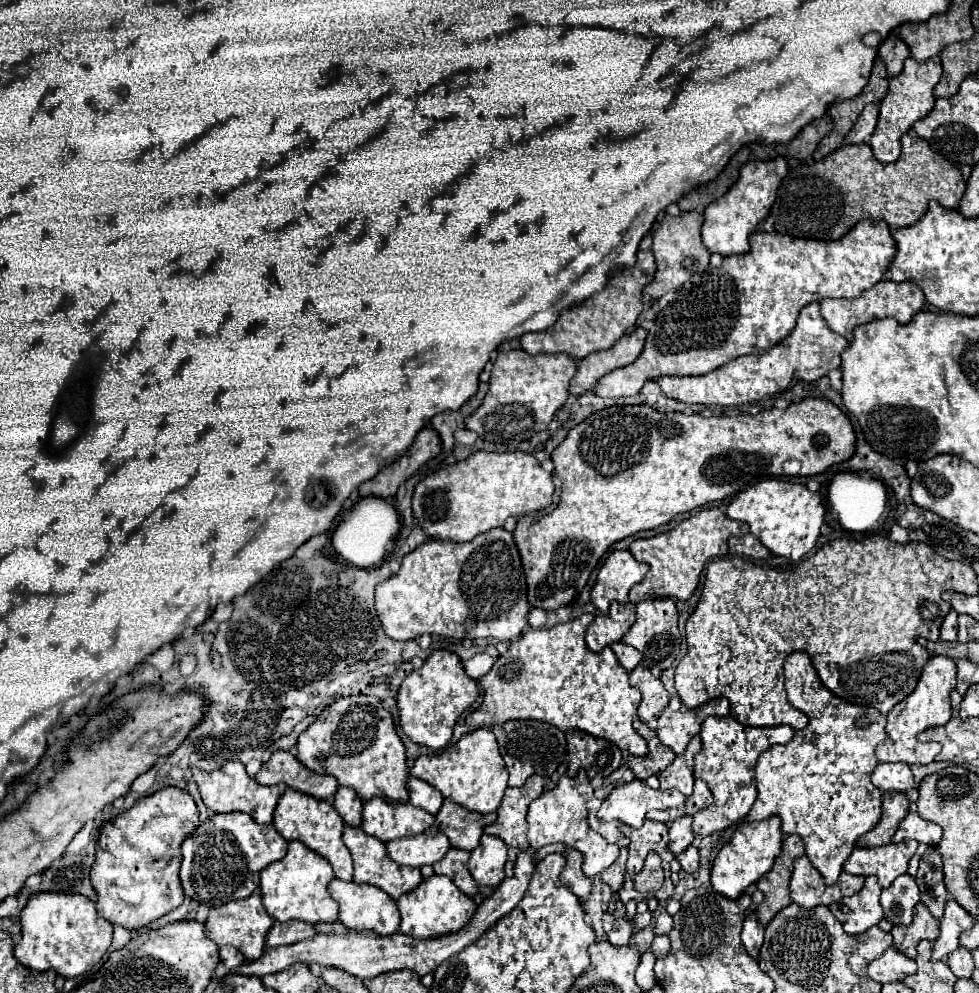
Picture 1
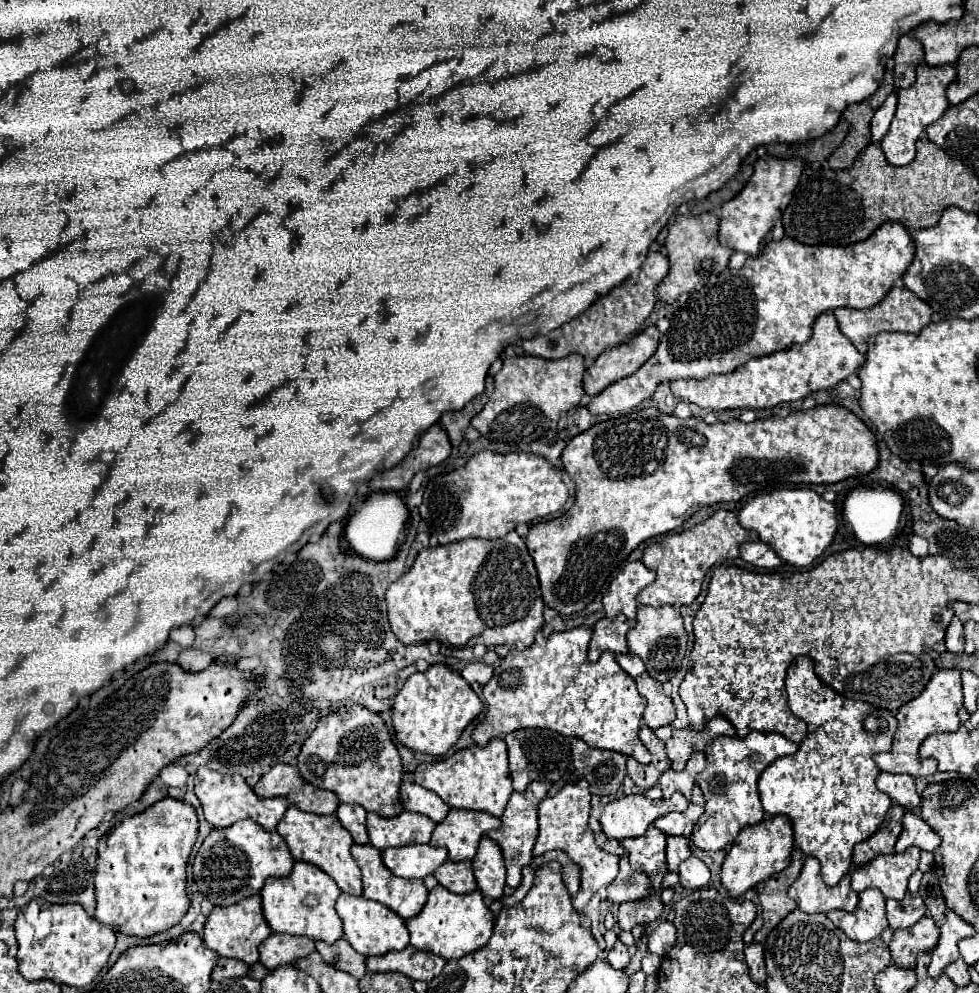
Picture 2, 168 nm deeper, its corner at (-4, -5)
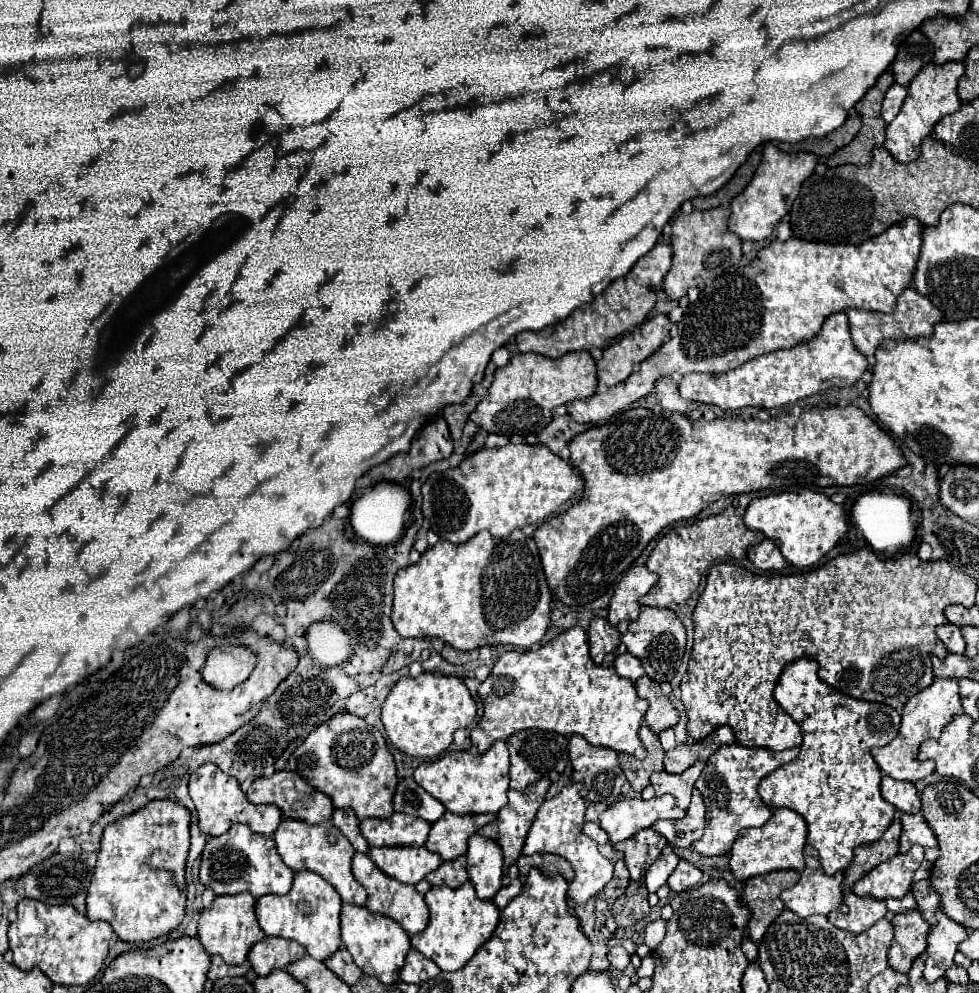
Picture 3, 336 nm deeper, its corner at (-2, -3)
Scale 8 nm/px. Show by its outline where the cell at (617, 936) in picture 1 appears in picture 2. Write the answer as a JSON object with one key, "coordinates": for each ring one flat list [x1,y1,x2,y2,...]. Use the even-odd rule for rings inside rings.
{"coordinates":[[617,939,617,943,613,945,613,949,609,949,607,961,615,969,625,969,629,965,629,947]]}

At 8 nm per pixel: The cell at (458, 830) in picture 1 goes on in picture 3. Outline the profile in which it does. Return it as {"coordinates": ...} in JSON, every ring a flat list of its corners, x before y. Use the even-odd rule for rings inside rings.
{"coordinates":[[445,813,439,821,431,825,429,839,425,847,431,853,437,853,443,861,451,861,455,857,465,855,467,851,467,839,483,825,491,823,495,815,455,815]]}

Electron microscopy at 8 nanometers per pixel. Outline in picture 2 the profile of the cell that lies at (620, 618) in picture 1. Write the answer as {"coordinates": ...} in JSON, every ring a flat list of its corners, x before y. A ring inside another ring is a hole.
{"coordinates":[[625,615,611,619,601,619,593,627,593,637,589,643,589,661,597,661,603,651,613,653,627,653,625,635,629,629,635,627,635,621,627,619]]}

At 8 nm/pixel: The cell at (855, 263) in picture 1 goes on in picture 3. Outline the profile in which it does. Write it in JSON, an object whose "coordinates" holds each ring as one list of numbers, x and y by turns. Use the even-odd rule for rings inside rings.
{"coordinates":[[907,217,905,221,889,227,883,235,871,237,859,245,821,245,801,241,797,237,791,237,787,241,771,241,765,249,759,251,753,263,735,269,731,275,723,275,707,283,707,287,699,293,697,301,687,307,687,313,683,321,677,323,671,339,655,355,651,355,647,363,641,363,635,369,635,375,631,375,631,379,619,383,619,387,595,393,589,399,567,403,567,413,577,423,599,423,603,419,609,419,613,413,621,411,625,405,645,397,659,377,673,373,685,375,691,371,725,373,737,369,759,355,779,349,791,349,799,343,813,339,819,333,823,321,839,311,871,309,891,313,897,305,897,297,903,293,903,289,909,287,917,269,917,259,923,241,921,237,923,225,919,223,919,219]]}

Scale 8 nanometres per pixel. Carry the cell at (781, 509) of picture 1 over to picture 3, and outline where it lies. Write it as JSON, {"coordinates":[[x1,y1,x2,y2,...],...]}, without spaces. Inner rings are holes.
{"coordinates":[[815,491,779,493,753,499,743,519,749,529,761,531,765,537,777,543,779,551,795,567,809,567,817,563,847,533,847,517,843,505,837,505,823,493]]}

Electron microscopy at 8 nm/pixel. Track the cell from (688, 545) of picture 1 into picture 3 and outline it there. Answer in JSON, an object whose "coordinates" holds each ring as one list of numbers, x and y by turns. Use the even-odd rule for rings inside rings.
{"coordinates":[[727,507,719,515,699,519,689,525,671,527,667,533,661,535,657,547,645,563,651,571,659,575,659,581,651,587,647,595,643,595,643,599,639,599,639,603,659,609,675,609,677,605,685,603,699,587,701,575,707,571,707,567,723,559,743,559,747,555,747,549,761,543,761,539,763,537,757,531,751,531,743,525,743,519,735,513,733,507]]}

